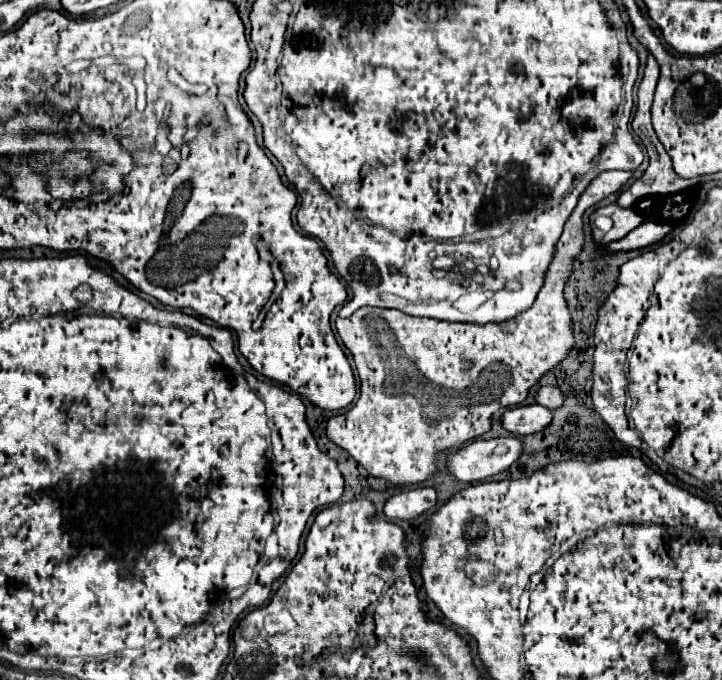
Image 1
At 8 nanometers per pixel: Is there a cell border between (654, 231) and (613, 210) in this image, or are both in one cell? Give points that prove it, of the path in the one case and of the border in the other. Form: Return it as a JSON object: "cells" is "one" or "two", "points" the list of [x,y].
{"cells":"two","points":[[599,247],[624,239],[624,236],[627,236],[634,228],[643,224],[643,221]]}

